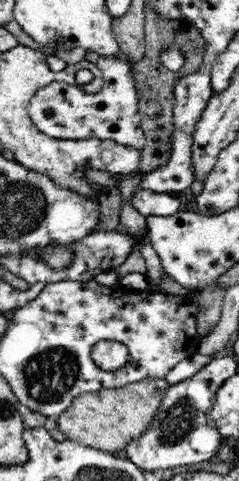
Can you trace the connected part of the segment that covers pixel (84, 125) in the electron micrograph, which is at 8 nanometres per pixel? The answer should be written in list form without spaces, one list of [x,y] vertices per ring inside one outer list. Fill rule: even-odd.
[[[100,57],[96,62],[103,76],[103,87],[89,94],[78,86],[65,82],[51,82],[38,89],[27,103],[29,117],[35,127],[49,137],[64,140],[99,138],[113,140],[141,151],[145,145],[139,96],[131,76],[131,65],[117,57]]]

